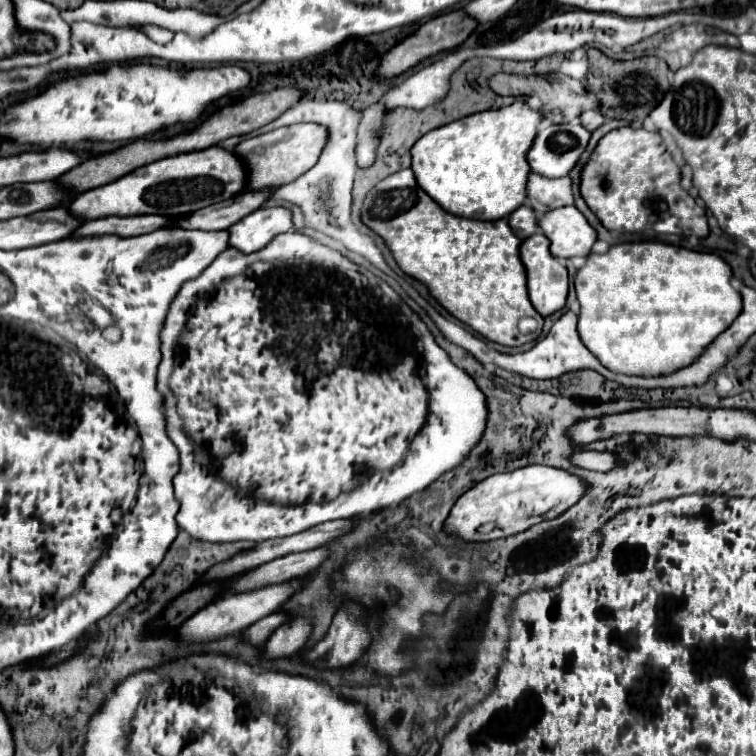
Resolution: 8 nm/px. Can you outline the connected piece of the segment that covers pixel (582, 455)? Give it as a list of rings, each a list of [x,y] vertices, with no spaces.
[[[581,449],[577,453],[573,453],[569,457],[573,467],[581,467],[581,469],[589,469],[589,471],[609,471],[611,467],[617,465],[615,455],[613,453],[599,453],[599,451],[589,451],[589,449]]]

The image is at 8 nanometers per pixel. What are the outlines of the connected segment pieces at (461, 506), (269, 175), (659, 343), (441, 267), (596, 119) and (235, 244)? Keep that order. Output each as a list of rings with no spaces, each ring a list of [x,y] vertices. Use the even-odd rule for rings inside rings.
[[[529,465],[529,467],[517,469],[513,473],[491,475],[489,479],[477,483],[473,489],[469,489],[465,495],[459,497],[459,501],[451,509],[451,515],[445,523],[445,531],[461,537],[465,541],[491,541],[491,539],[509,537],[509,535],[525,531],[527,527],[535,525],[535,523],[541,523],[543,519],[553,519],[553,517],[561,515],[563,511],[573,507],[577,503],[577,499],[581,499],[583,493],[585,493],[585,483],[579,477],[575,477],[567,471],[561,471],[561,469],[545,467],[545,465]]]
[[[297,123],[241,141],[233,151],[235,155],[241,155],[245,163],[249,163],[249,187],[245,187],[245,191],[261,191],[267,187],[281,187],[293,183],[299,175],[303,175],[317,163],[325,143],[327,129],[315,123]]]
[[[635,241],[635,243],[619,243],[609,247],[607,253],[599,255],[599,253],[591,253],[587,257],[587,263],[577,271],[575,275],[575,291],[577,291],[577,299],[581,303],[581,311],[579,311],[579,337],[585,343],[585,347],[597,355],[597,359],[609,367],[611,371],[617,373],[627,373],[627,375],[665,375],[671,371],[677,371],[681,367],[691,365],[701,351],[721,333],[725,331],[741,313],[741,293],[737,289],[731,287],[731,267],[729,263],[725,263],[725,259],[721,259],[719,255],[711,251],[693,251],[693,249],[685,249],[685,247],[675,247],[675,245],[667,245],[667,243],[659,243],[659,241]]]
[[[401,169],[385,179],[381,179],[363,201],[361,209],[361,221],[365,227],[369,227],[373,233],[377,233],[385,245],[389,247],[393,259],[401,267],[401,271],[419,283],[423,283],[429,289],[429,295],[455,319],[469,325],[473,331],[483,335],[489,341],[495,341],[499,345],[517,347],[525,345],[539,337],[543,327],[543,317],[533,309],[529,297],[527,297],[527,277],[525,269],[519,259],[519,245],[521,241],[513,235],[511,227],[507,225],[507,219],[497,221],[477,221],[477,219],[465,219],[455,217],[447,211],[443,211],[429,195],[425,195],[423,189],[415,183],[411,169]],[[523,317],[533,317],[539,327],[533,333],[521,333],[517,323]]]
[[[585,111],[581,113],[579,119],[581,119],[581,125],[587,127],[587,131],[593,131],[603,123],[603,115],[599,111]]]
[[[285,207],[257,209],[227,229],[227,233],[229,233],[227,247],[233,247],[233,249],[249,255],[253,251],[267,247],[269,241],[273,241],[277,235],[289,231],[291,227],[293,227],[293,223],[291,223],[289,209],[285,209]]]

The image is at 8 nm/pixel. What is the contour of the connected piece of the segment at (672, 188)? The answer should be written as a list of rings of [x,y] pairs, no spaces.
[[[621,127],[609,131],[605,137],[601,137],[589,161],[581,167],[579,179],[581,179],[579,193],[583,201],[601,221],[601,225],[609,231],[617,231],[617,233],[655,231],[655,233],[675,233],[675,235],[695,233],[701,239],[709,235],[705,209],[701,209],[695,203],[695,199],[689,197],[689,193],[679,185],[679,167],[673,163],[671,155],[665,151],[659,133],[655,131],[633,129],[633,127]]]

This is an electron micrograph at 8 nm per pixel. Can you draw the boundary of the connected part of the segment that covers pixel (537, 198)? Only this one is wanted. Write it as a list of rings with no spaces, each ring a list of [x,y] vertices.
[[[529,173],[529,177],[527,177],[527,205],[537,215],[547,213],[557,207],[573,205],[569,177],[545,179],[537,173]]]

